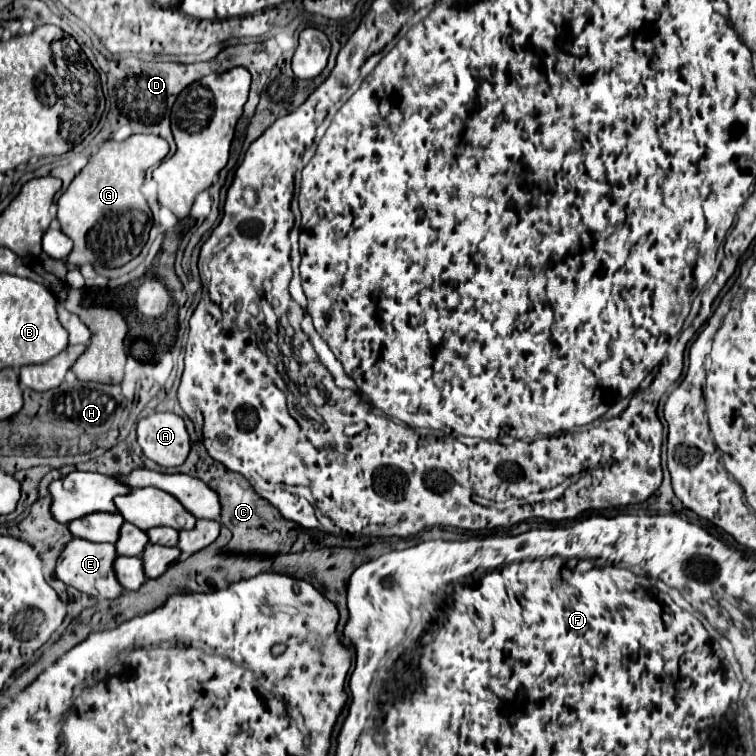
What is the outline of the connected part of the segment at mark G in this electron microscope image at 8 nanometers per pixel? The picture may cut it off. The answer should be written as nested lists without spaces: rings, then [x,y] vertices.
[[[130,135],[126,141],[102,143],[56,203],[62,233],[74,241],[68,263],[120,267],[142,251],[152,227],[152,211],[140,187],[146,169],[156,167],[166,155],[168,143],[156,135]]]

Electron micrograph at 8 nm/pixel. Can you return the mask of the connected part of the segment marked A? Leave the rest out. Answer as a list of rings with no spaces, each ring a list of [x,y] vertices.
[[[152,413],[138,421],[138,445],[144,455],[162,467],[178,467],[190,453],[184,419],[176,413]]]

